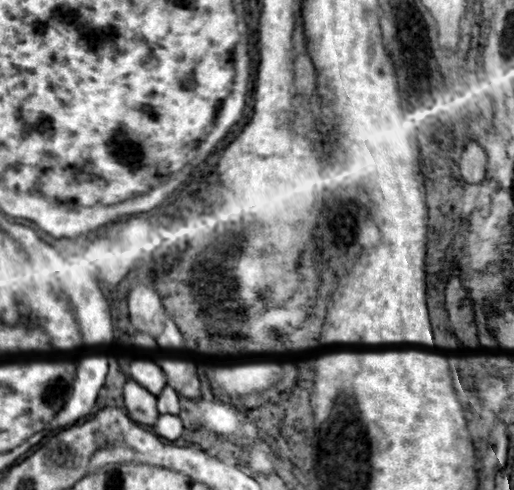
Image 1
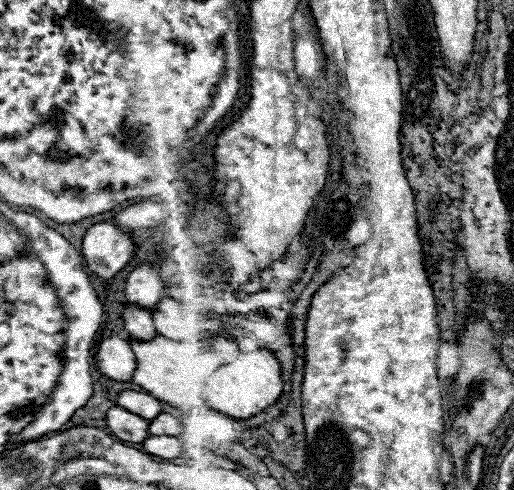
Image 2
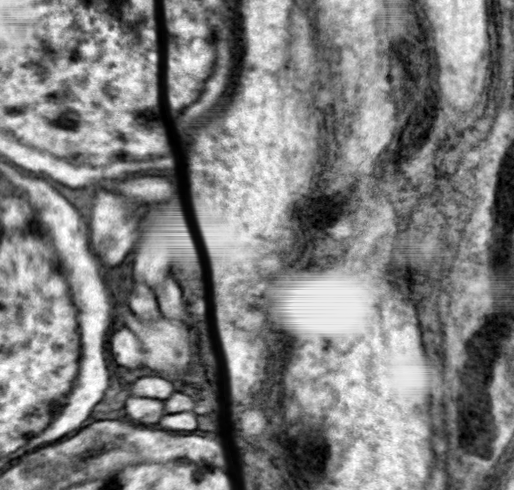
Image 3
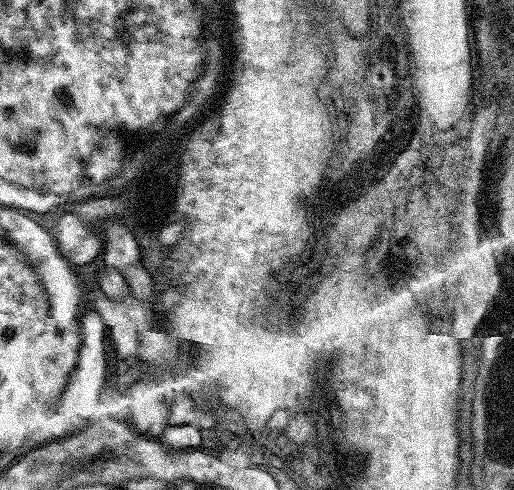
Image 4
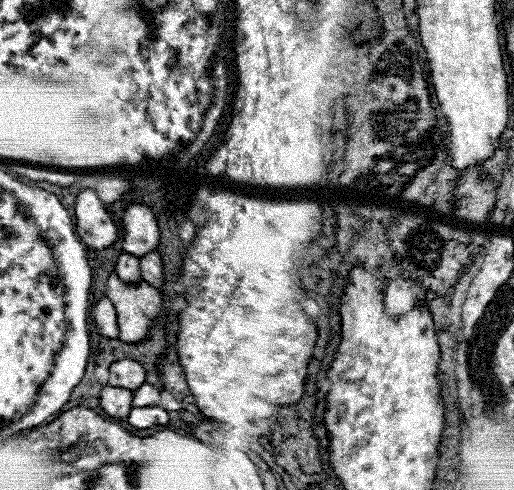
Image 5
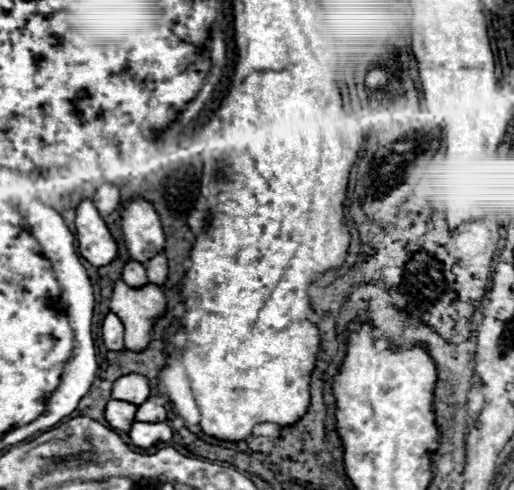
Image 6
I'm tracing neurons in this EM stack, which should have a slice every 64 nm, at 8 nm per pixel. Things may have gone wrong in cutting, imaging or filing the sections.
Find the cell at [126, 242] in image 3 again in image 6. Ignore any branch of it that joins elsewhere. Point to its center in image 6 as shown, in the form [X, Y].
[95, 244]

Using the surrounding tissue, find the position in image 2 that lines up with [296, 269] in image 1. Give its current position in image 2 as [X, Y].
[281, 259]

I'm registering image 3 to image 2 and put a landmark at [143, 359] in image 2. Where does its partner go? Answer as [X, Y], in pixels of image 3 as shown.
[155, 348]

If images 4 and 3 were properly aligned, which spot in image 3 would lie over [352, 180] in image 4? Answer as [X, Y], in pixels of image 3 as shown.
[348, 194]

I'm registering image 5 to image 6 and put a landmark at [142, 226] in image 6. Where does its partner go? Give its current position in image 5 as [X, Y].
[139, 217]

